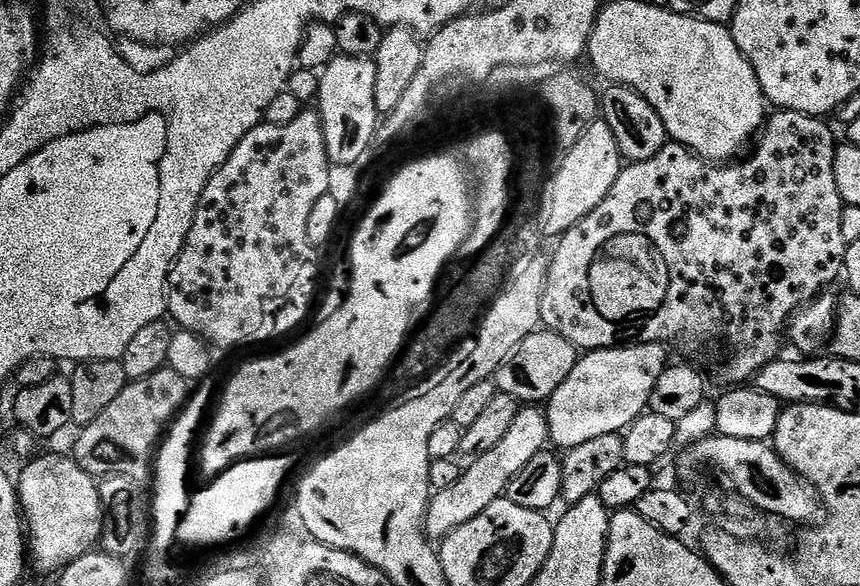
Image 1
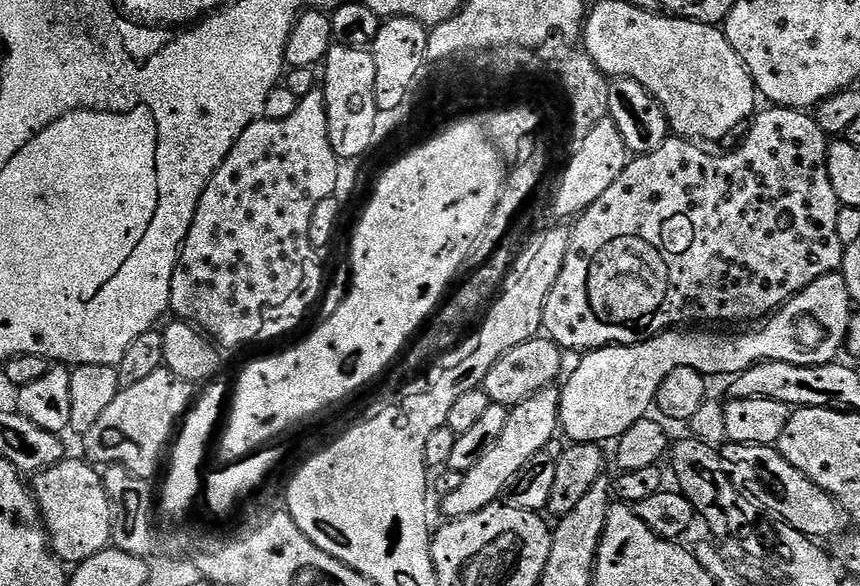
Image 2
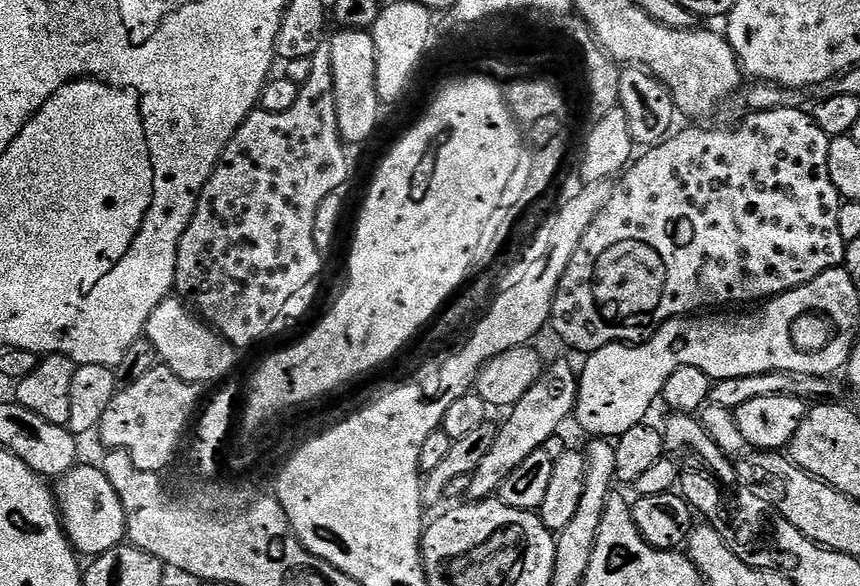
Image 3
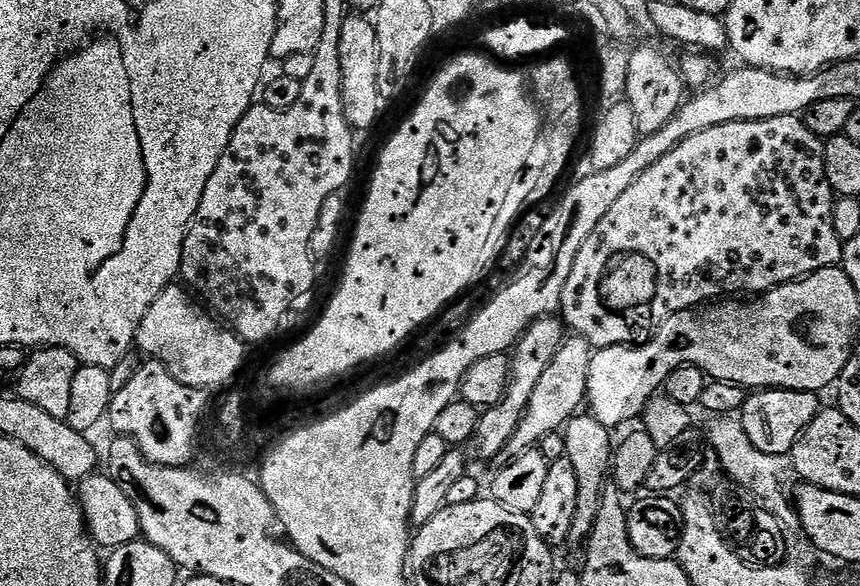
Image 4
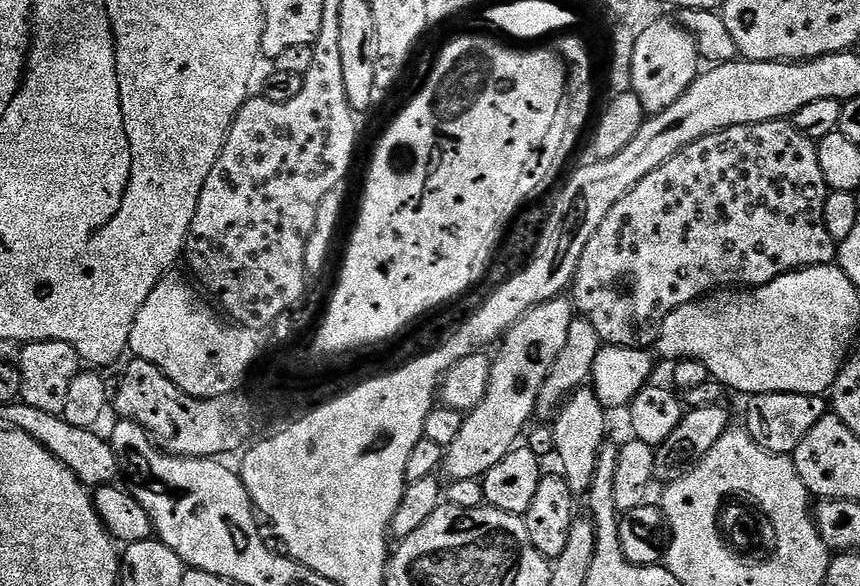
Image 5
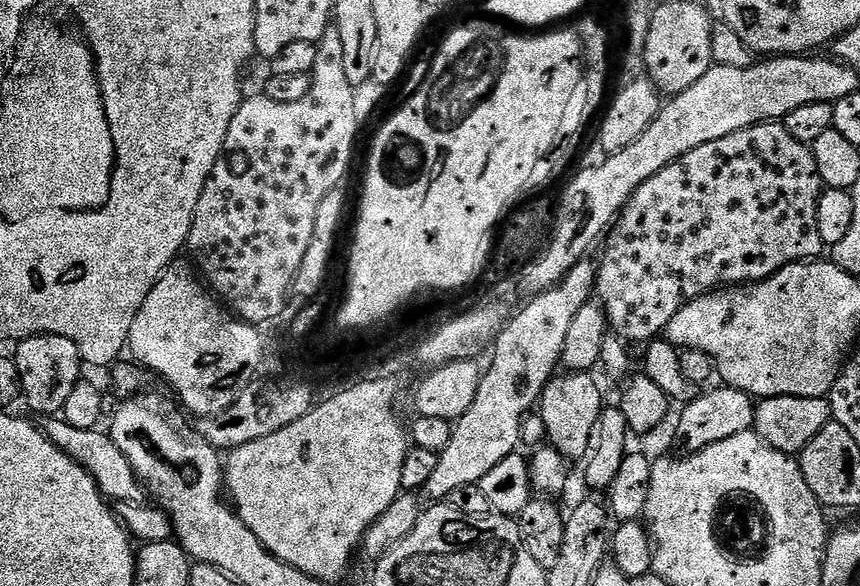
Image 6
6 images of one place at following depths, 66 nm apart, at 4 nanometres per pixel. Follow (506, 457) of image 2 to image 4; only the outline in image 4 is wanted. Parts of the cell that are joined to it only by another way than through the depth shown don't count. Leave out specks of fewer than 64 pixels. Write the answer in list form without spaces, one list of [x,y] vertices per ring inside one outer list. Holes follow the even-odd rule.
[[[572,334],[563,340],[558,352],[554,354],[554,361],[546,366],[541,381],[534,386],[534,392],[518,427],[501,449],[498,456],[501,463],[508,463],[531,448],[537,447],[542,437],[548,436],[551,432],[561,431],[564,425],[577,415],[587,399],[588,372],[593,351],[592,344],[581,336]]]

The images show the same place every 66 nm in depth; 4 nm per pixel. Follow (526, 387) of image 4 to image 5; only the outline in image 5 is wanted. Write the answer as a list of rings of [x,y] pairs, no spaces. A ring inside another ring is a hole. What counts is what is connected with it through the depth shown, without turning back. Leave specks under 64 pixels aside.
[[[567,295],[557,296],[555,300],[534,306],[534,310],[527,312],[510,331],[504,333],[495,349],[497,352],[494,352],[486,398],[478,402],[473,412],[465,415],[461,433],[458,434],[458,438],[454,438],[454,442],[444,453],[442,472],[443,475],[449,476],[447,478],[449,481],[480,480],[490,470],[490,466],[498,466],[498,462],[502,462],[502,458],[506,458],[506,454],[510,454],[513,448],[521,443],[526,429],[533,423],[532,418],[537,415],[536,403],[543,383],[546,382],[551,367],[558,361],[562,348],[566,346],[566,338],[570,335],[570,322],[573,318],[574,305],[571,299]]]

